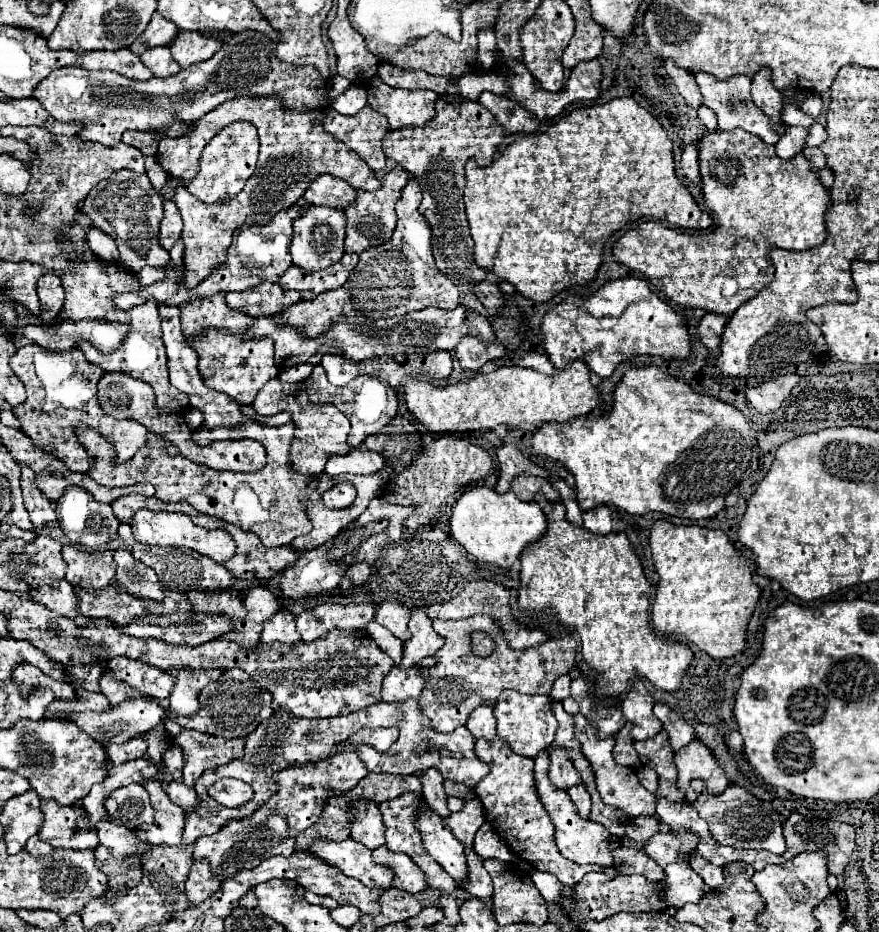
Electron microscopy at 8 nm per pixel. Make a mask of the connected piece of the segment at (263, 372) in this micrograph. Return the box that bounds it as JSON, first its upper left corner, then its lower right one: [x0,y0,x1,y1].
[180,292,278,404]

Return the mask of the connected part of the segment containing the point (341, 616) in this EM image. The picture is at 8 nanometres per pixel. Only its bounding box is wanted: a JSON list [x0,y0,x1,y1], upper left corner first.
[296,604,376,642]

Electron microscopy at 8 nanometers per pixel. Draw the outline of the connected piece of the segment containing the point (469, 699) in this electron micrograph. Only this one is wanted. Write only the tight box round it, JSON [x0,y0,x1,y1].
[420,614,578,732]

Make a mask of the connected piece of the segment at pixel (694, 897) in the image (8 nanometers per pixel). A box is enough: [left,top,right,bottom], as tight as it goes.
[646,830,702,908]

